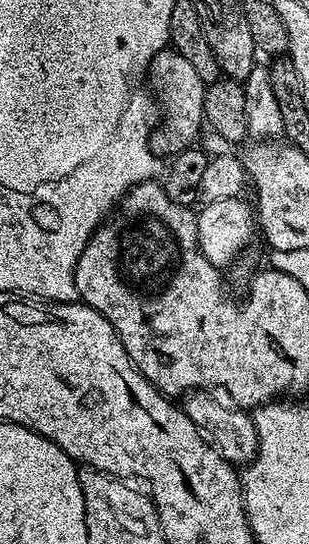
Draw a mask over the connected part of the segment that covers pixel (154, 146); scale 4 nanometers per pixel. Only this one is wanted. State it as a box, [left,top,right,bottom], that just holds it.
[147,49,206,157]

